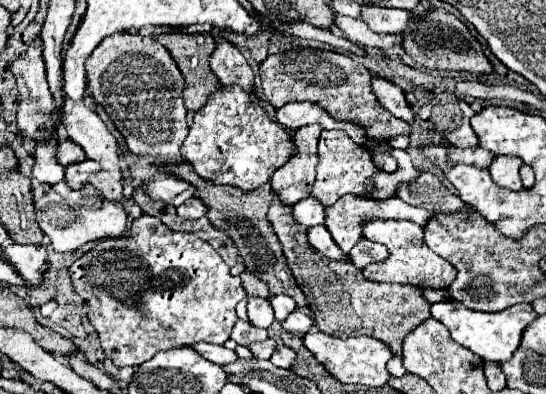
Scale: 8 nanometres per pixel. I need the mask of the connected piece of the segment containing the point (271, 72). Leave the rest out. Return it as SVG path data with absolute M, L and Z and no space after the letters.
M314 48L288 50L268 56L260 66L260 76L262 76L264 96L274 108L280 108L296 100L298 102L308 100L320 104L334 118L352 120L368 128L370 140L388 140L390 136L410 134L408 122L392 116L386 108L382 108L376 102L376 96L370 90L372 74L348 54L314 50Z

